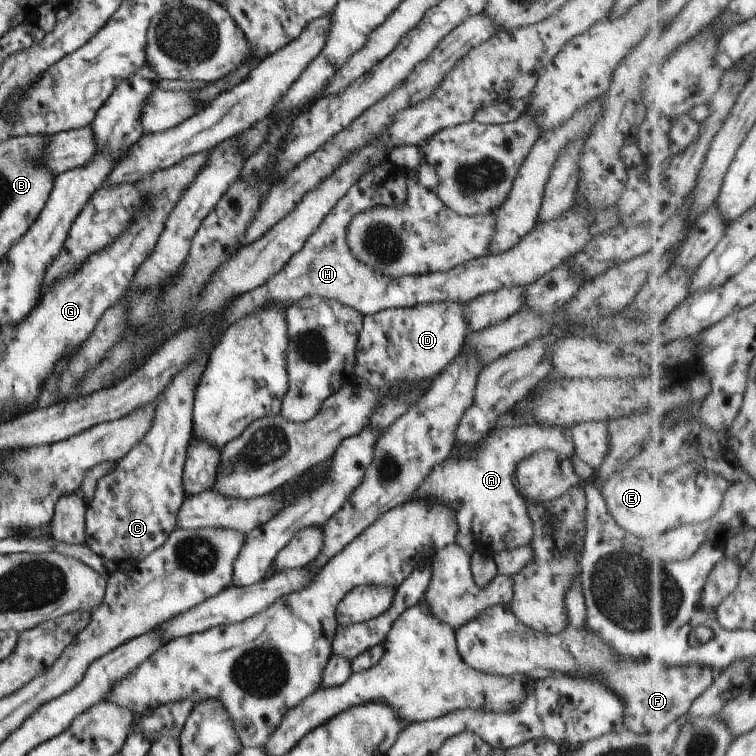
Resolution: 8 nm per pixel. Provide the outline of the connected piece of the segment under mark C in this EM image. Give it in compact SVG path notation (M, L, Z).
M203 352L195 362L187 364L173 378L167 390L155 400L155 420L151 430L141 438L141 442L131 448L123 458L117 461L115 468L98 481L90 501L84 510L84 543L93 554L101 559L101 564L108 576L112 571L135 570L140 566L142 557L151 554L165 542L169 533L176 528L177 509L184 501L182 491L182 466L185 460L186 448L192 436L192 402L198 380L202 375L206 362L203 360L207 352Z

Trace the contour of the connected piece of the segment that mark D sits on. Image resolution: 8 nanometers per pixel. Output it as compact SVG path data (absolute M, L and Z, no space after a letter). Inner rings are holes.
M431 303L362 315L355 349L354 385L370 391L387 391L399 382L435 377L458 355L468 332L462 304Z

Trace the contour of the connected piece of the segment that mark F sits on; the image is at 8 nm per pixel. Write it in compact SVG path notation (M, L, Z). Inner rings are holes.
M578 578L564 596L564 605L568 618L567 630L563 634L546 635L528 629L513 616L508 604L496 604L484 613L466 622L454 630L456 649L467 666L476 671L487 674L516 677L524 675L535 678L539 674L561 673L570 677L596 679L607 690L616 694L623 703L623 722L627 730L637 730L637 734L645 734L645 726L669 726L674 722L685 720L689 709L701 697L717 677L717 672L711 665L693 663L692 665L664 665L663 663L648 662L647 659L636 661L629 657L615 656L616 652L605 642L600 641L593 627L588 629L586 624L586 610L581 594Z

